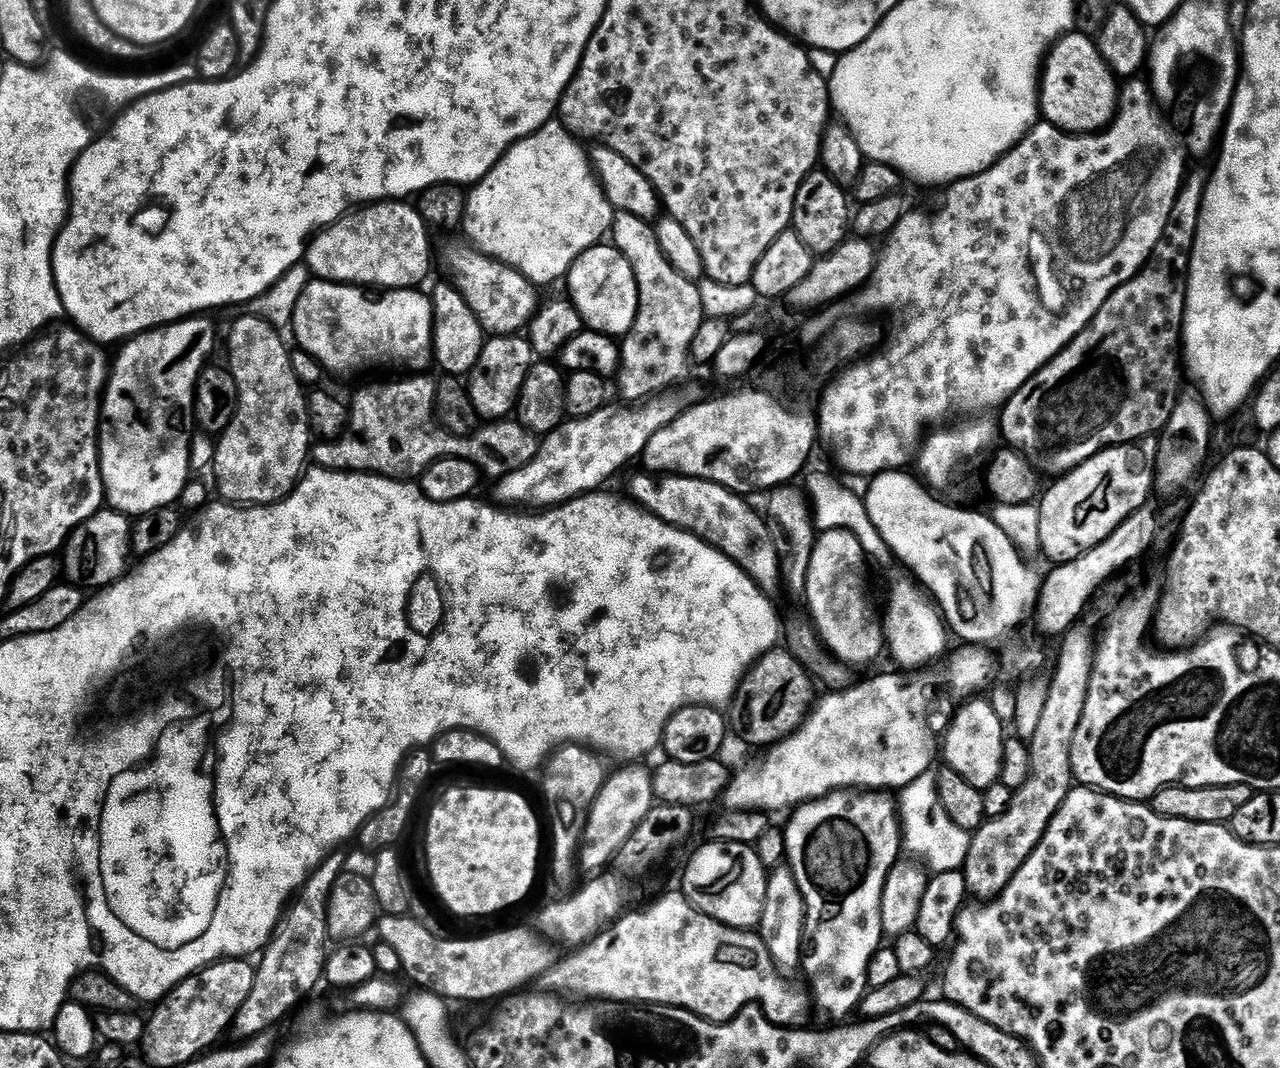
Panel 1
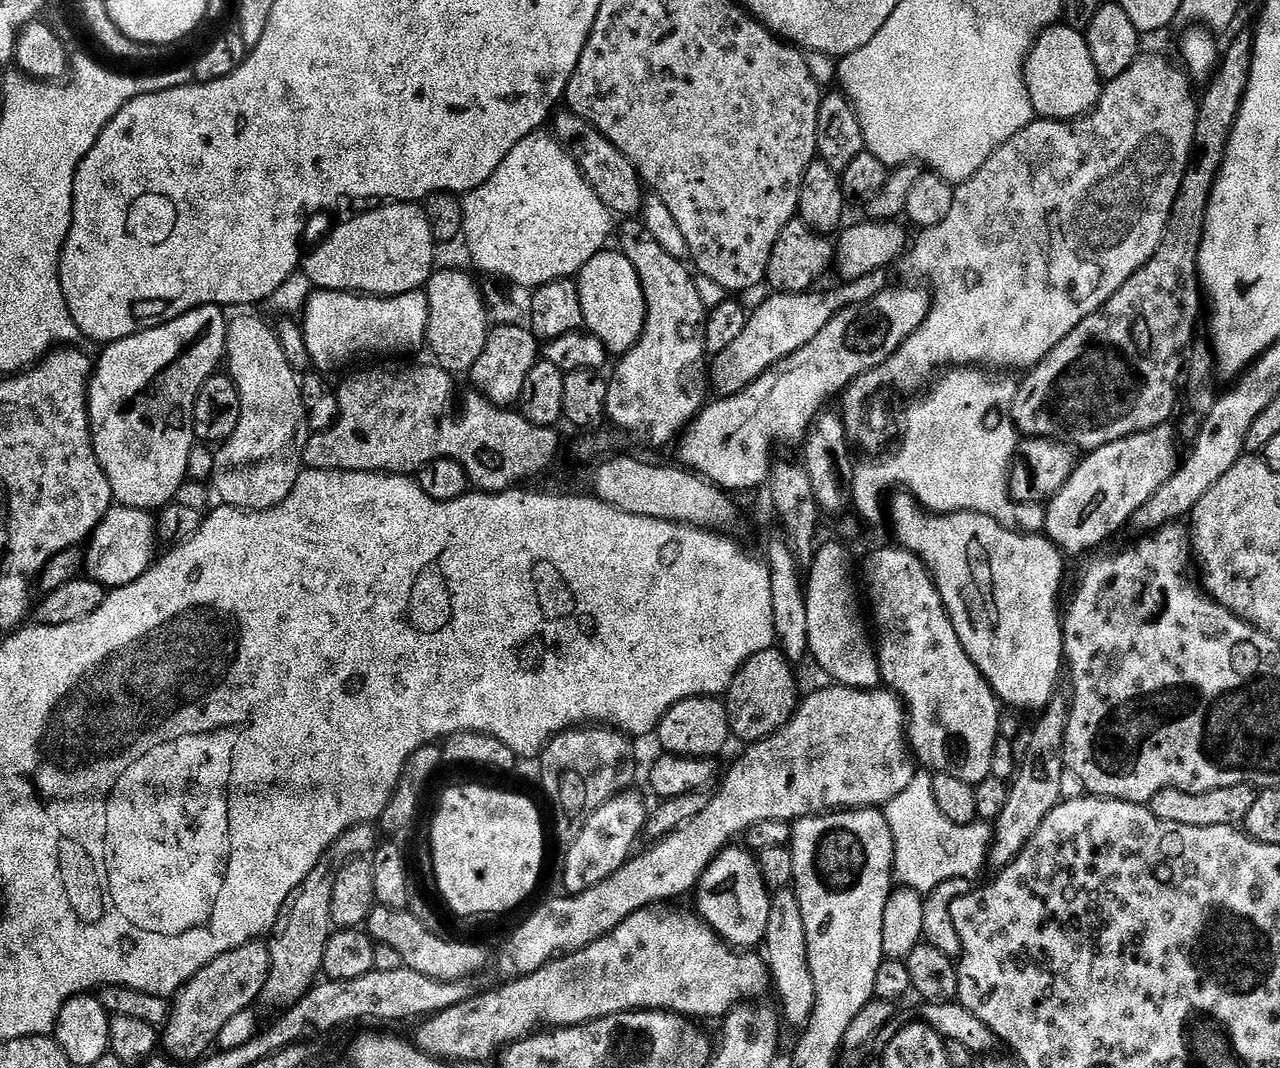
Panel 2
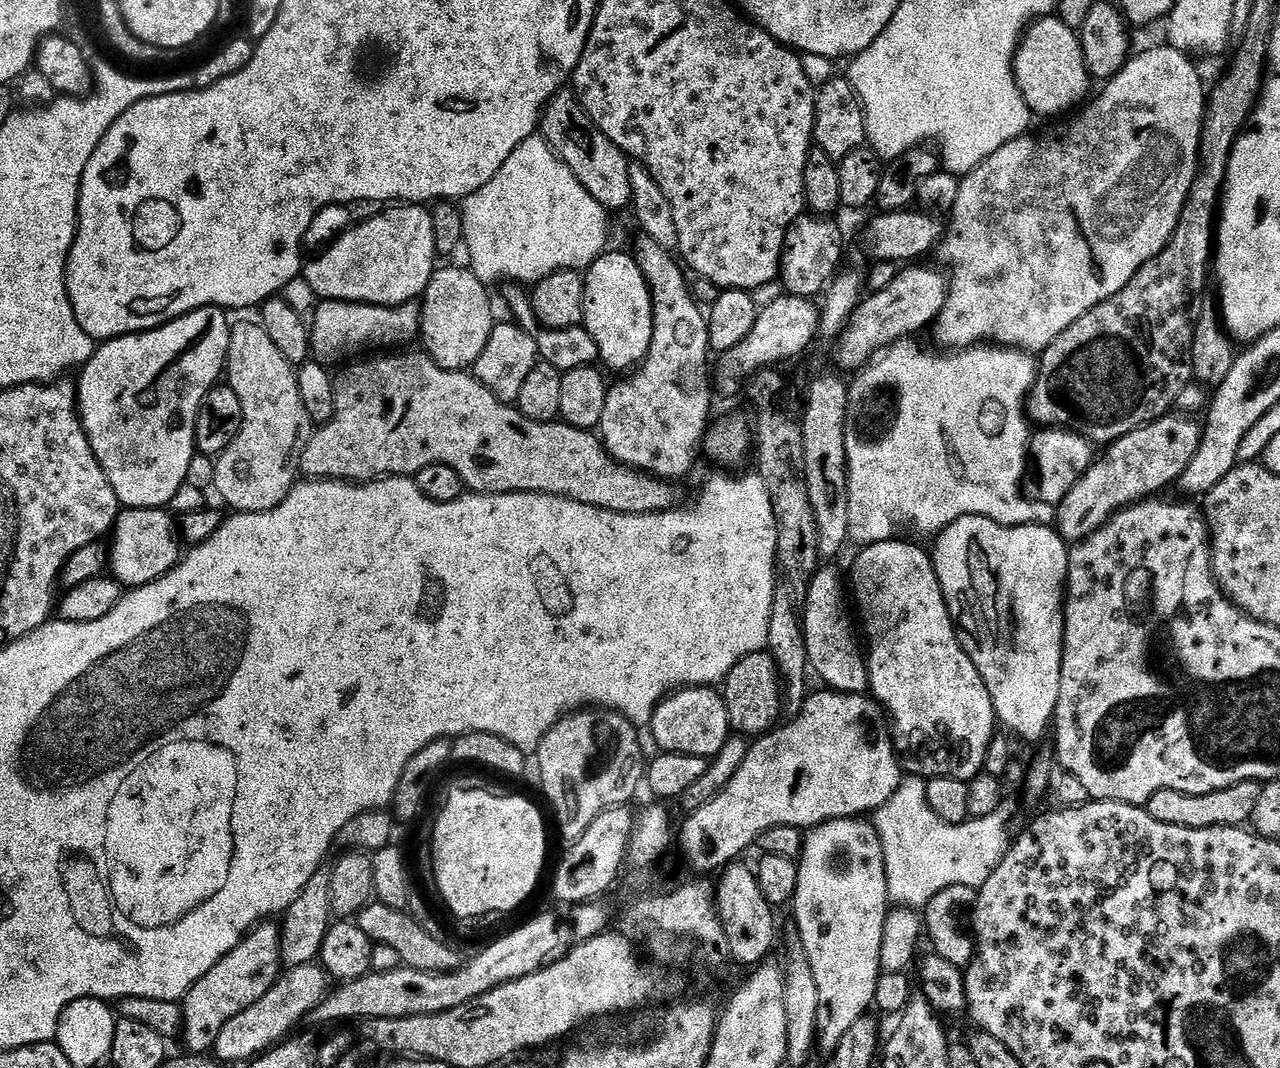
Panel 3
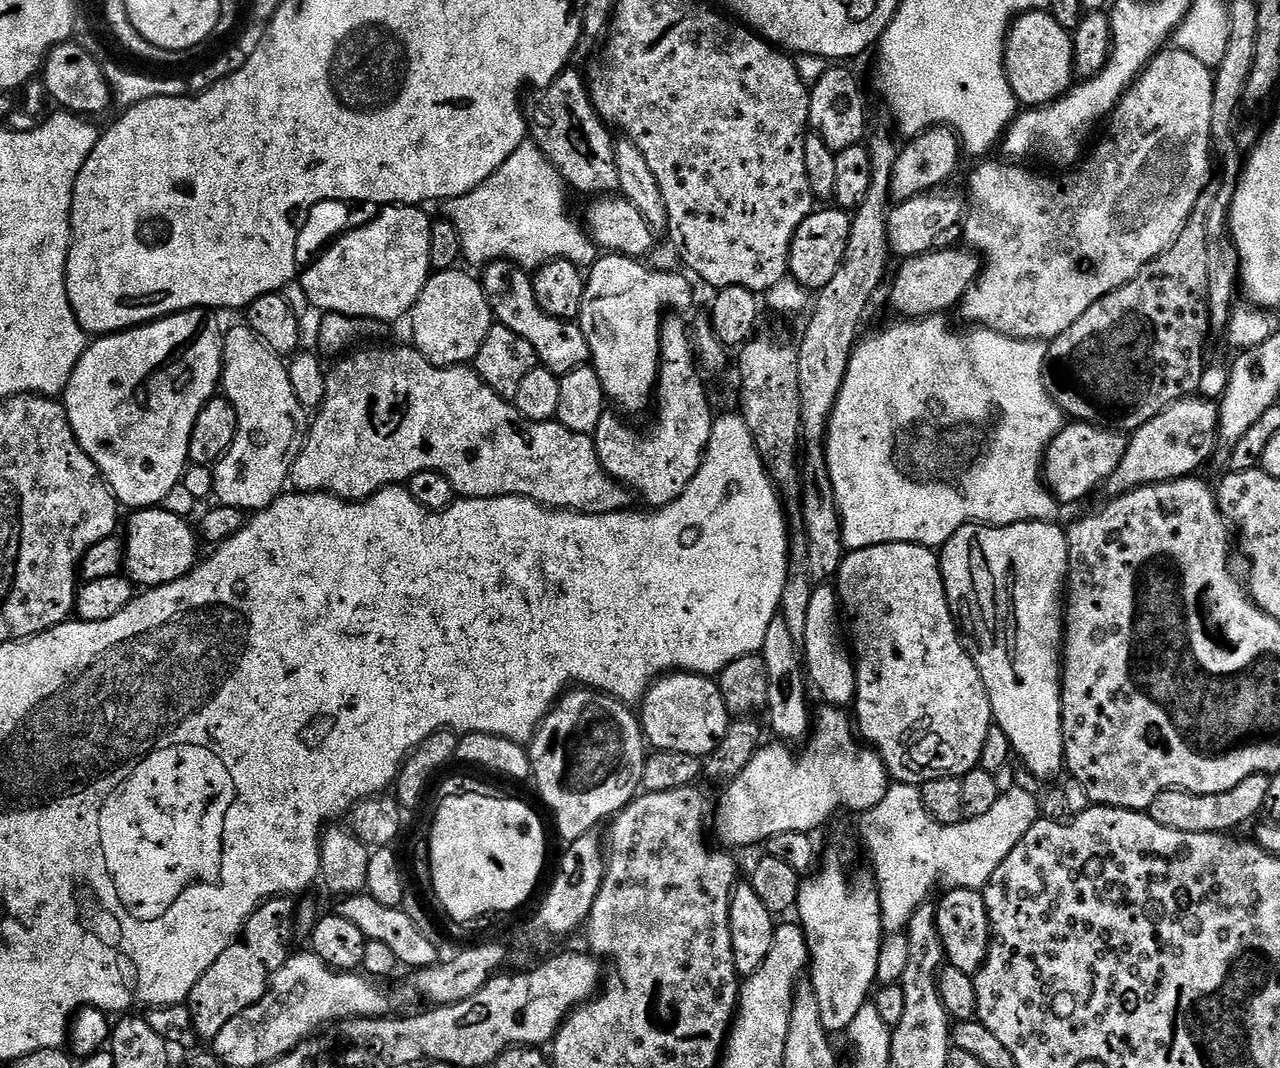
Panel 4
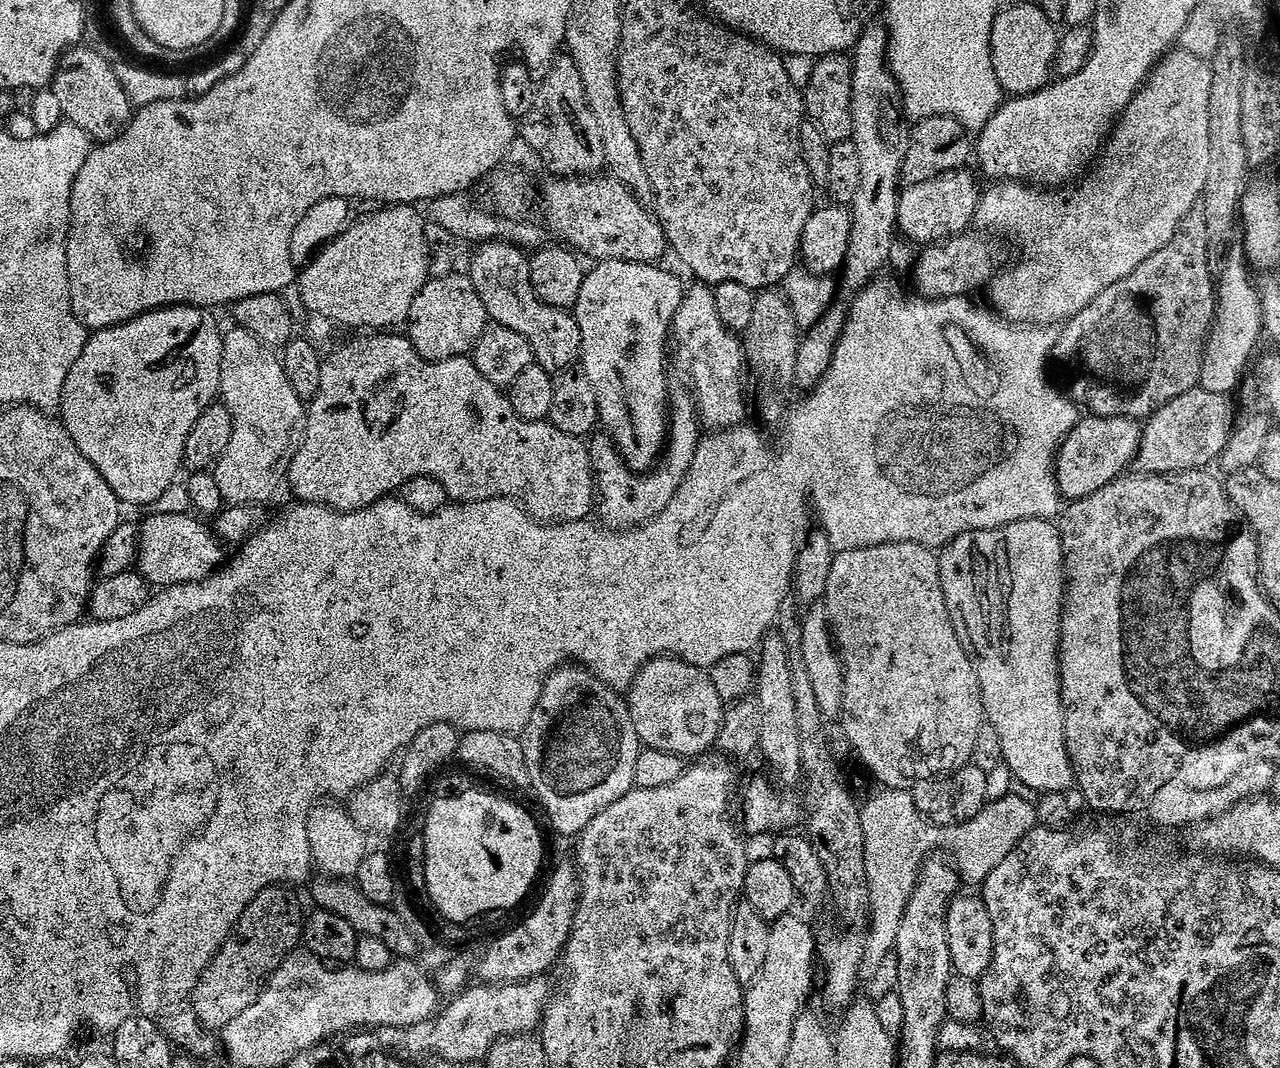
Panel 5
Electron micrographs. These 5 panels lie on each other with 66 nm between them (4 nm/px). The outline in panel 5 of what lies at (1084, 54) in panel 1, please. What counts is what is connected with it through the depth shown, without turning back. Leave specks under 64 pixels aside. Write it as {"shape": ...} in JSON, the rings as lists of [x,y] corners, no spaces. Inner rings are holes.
{"shape":[[[1016,2],[1011,8],[1004,8],[1000,11],[992,31],[992,61],[994,62],[994,74],[1000,83],[1001,93],[1015,98],[1029,96],[1032,92],[1041,92],[1043,88],[1048,87],[1054,76],[1056,55],[1061,38],[1061,33],[1056,32],[1056,28],[1057,25],[1050,18],[1046,18],[1046,14],[1036,2],[1032,2],[1032,4]]]}

